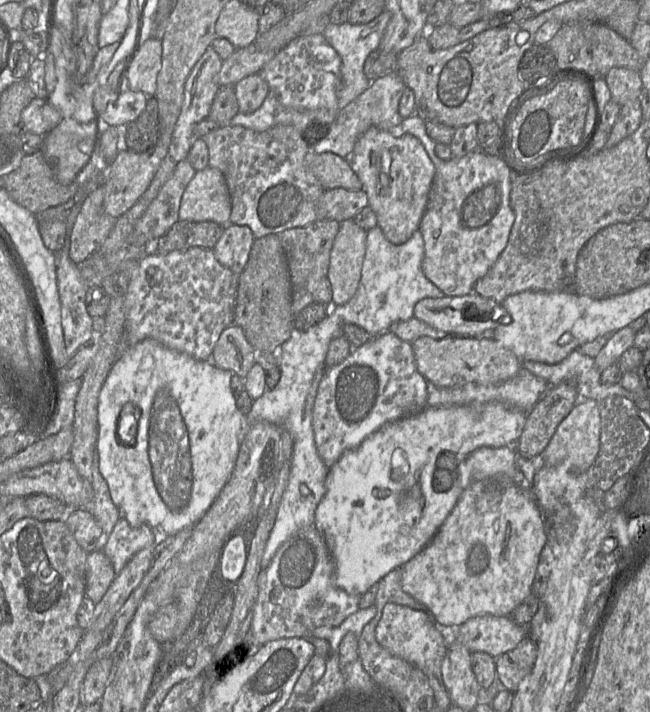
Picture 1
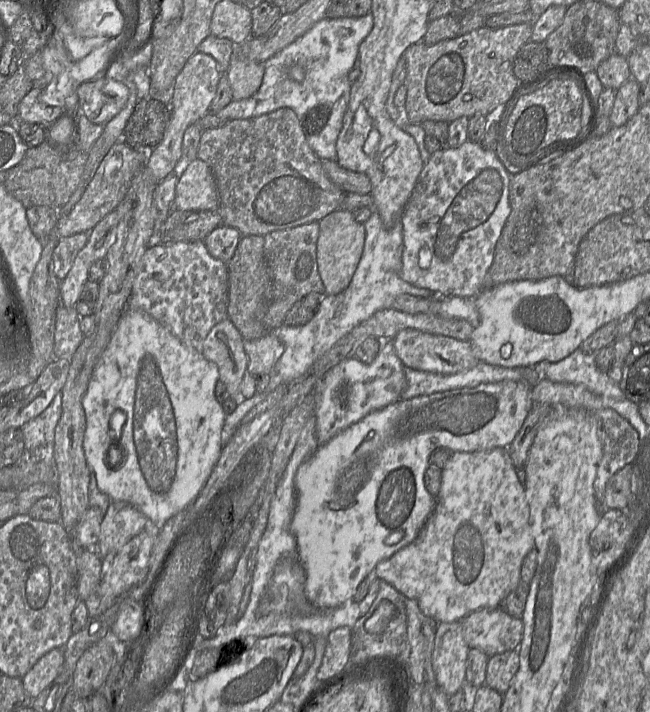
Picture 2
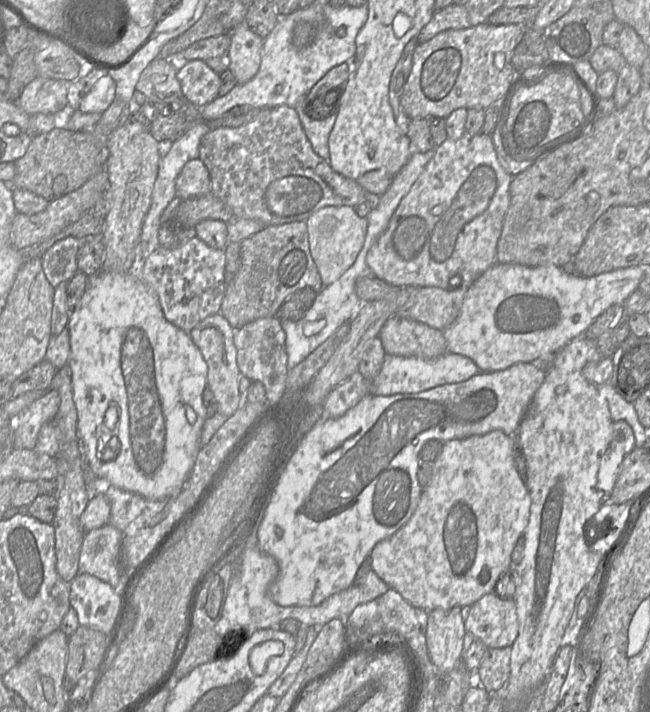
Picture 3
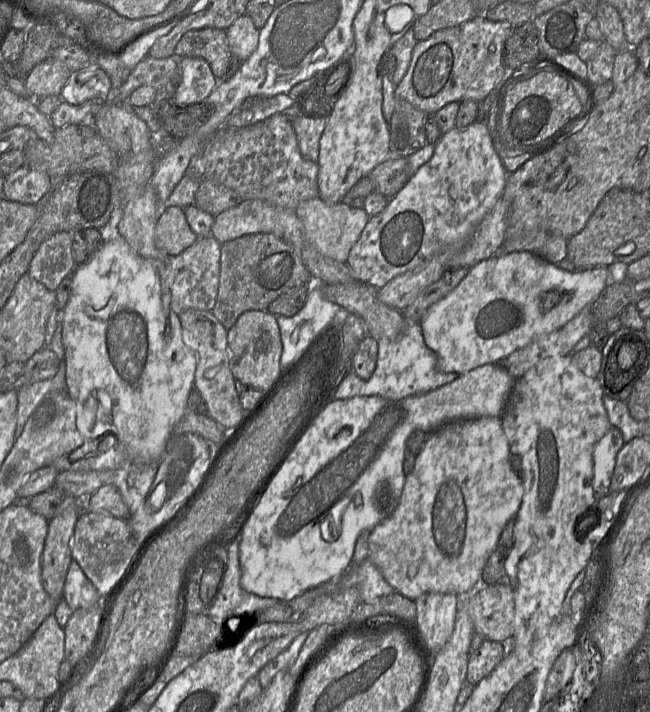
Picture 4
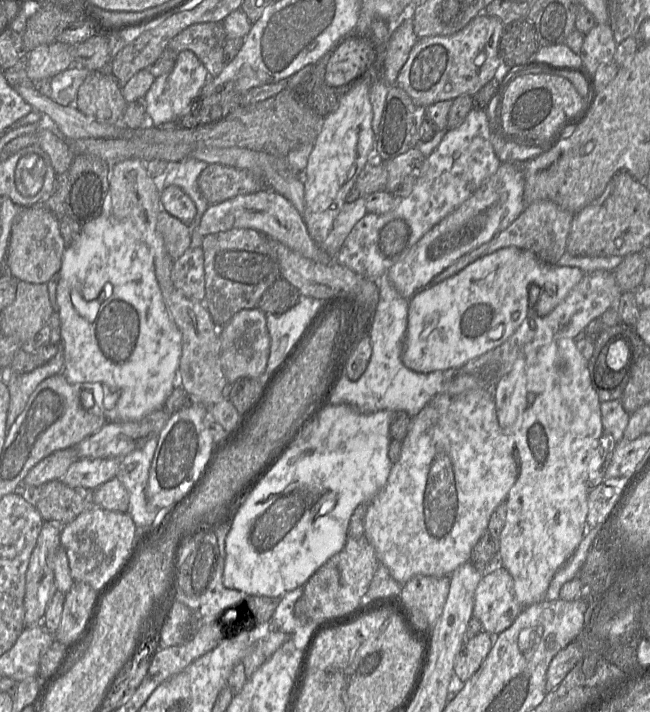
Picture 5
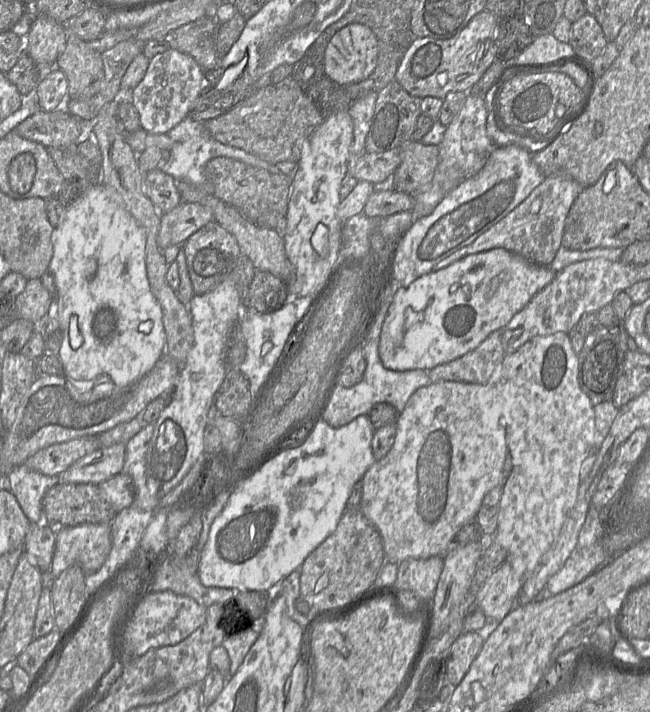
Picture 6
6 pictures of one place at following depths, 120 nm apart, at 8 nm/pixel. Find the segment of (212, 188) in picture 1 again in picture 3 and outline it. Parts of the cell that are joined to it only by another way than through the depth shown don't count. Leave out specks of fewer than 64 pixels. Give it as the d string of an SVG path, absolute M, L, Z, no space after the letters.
M199 158L185 164L176 180L176 196L181 200L211 193L210 174Z

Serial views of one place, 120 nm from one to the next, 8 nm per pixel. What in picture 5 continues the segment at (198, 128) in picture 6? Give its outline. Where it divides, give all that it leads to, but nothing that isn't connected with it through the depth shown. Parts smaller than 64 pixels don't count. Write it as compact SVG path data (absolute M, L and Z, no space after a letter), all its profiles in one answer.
M188 157L180 162L168 162L165 169L164 187L176 185L180 187L194 202L198 218L200 218L210 205L200 192L198 178L208 166L204 161Z

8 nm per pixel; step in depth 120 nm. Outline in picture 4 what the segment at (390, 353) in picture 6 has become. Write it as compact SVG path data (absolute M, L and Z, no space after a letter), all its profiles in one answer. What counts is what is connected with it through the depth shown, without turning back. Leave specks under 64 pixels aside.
M499 253L470 268L462 281L443 299L433 304L419 321L426 346L437 357L440 372L461 375L486 364L500 364L511 353L524 348L539 336L563 327L582 309L592 305L608 285L627 278L624 263L568 272L536 253Z

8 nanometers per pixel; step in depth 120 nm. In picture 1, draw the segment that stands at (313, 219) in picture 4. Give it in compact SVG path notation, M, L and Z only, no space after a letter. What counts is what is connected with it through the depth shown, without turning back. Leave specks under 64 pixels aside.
M353 220L339 223L328 269L333 306L346 304L356 294L367 242L367 231L357 226Z

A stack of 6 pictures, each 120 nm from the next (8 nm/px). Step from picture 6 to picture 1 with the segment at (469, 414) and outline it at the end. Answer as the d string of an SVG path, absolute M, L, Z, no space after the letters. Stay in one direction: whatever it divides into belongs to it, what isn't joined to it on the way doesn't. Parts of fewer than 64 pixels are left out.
M503 477L473 482L464 489L455 508L432 541L399 568L401 571L401 586L404 592L422 604L428 612L430 612L434 621L441 629L457 629L467 620L476 616L508 616L532 593L532 585L539 564L540 554L546 541L545 524L539 507L531 495L531 487L530 489L523 489L519 485Z

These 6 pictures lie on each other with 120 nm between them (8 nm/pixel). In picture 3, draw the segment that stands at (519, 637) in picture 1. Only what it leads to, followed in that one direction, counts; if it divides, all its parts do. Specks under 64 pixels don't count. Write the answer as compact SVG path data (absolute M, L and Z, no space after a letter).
M495 592L485 594L466 609L465 629L487 648L512 647L518 636L518 614L514 599L501 598Z

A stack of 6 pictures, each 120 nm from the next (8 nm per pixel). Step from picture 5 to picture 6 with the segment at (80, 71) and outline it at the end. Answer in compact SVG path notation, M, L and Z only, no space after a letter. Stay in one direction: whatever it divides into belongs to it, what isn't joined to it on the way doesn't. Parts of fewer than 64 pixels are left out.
M54 66L54 70L36 85L35 90L38 93L39 106L42 111L61 108L68 98L67 77L61 69Z

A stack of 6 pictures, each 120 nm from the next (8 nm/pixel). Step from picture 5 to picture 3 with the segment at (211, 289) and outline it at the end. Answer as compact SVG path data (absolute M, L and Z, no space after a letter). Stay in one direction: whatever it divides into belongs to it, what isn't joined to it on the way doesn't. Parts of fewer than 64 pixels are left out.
M306 221L267 226L240 243L240 267L225 285L220 314L234 330L238 330L257 319L276 316L286 298L304 288L312 288L316 292L320 292L323 288L321 277L310 253Z

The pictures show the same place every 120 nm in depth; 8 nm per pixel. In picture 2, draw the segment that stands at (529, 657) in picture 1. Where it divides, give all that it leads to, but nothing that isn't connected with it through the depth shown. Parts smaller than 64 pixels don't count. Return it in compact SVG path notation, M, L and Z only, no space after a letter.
M510 650L489 657L485 685L504 694L519 669L518 650Z

